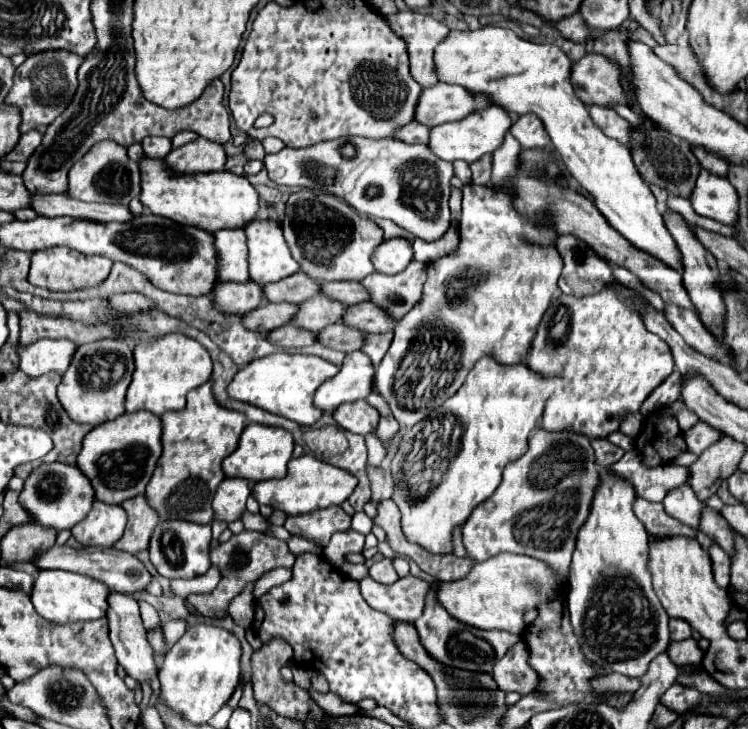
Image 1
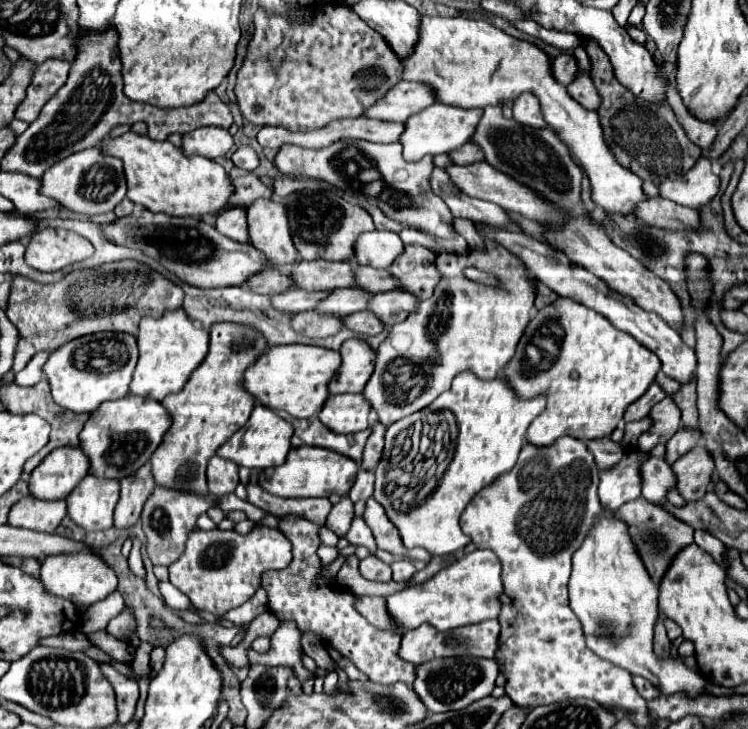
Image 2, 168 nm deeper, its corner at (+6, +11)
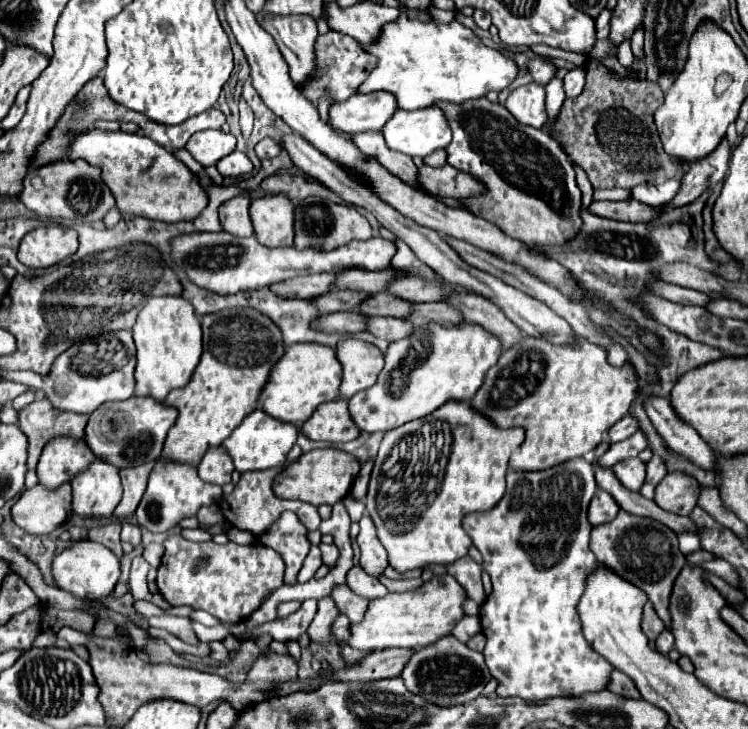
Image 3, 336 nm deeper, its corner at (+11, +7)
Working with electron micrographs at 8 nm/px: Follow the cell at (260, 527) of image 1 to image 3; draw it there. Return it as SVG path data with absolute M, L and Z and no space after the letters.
M230 307L202 317L204 353L188 385L172 389L164 399L178 409L178 421L168 431L162 457L198 465L210 445L222 445L240 421L256 409L270 369L284 355L286 343L278 325L252 307Z

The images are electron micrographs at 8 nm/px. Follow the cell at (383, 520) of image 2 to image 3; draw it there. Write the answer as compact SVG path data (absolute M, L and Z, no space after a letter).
M364 515L360 519L360 531L358 533L358 547L360 547L360 567L372 575L372 577L382 577L388 561L386 561L386 553L384 547L380 545L380 541L376 541L376 529L372 525L372 519L368 515Z

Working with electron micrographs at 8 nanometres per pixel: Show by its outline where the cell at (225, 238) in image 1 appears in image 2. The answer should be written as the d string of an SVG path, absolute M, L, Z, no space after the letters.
M233 207L233 209L225 209L217 215L217 223L215 229L239 243L247 243L249 235L247 235L247 219L245 219L245 209L243 207Z

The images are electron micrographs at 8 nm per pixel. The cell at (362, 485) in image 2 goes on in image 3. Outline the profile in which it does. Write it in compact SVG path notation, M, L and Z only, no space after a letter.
M348 497L342 501L344 505L346 505L346 509L348 509L348 513L350 513L350 519L354 523L358 523L360 519L362 519L362 515L364 515L364 501L348 501Z

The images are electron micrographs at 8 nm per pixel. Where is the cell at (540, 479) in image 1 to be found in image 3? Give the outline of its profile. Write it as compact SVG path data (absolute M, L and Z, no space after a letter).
M578 457L576 461L568 461L568 465L556 465L556 469L548 469L544 473L512 473L512 469L510 469L506 475L506 493L500 499L500 503L494 509L490 509L488 513L474 513L474 515L464 517L464 529L472 537L474 547L482 553L484 571L488 571L488 575L492 579L492 593L486 597L486 601L480 607L480 623L482 623L482 633L486 635L486 649L484 649L486 665L488 665L492 677L498 681L496 693L500 697L520 697L524 701L544 701L550 697L576 697L582 693L594 693L608 685L608 677L614 667L588 645L588 641L582 635L582 623L580 623L580 617L576 611L576 605L586 589L588 575L592 575L598 569L596 555L588 547L588 537L590 537L592 527L588 525L588 517L586 517L588 503L594 497L596 489L598 487L594 481L594 467L584 457Z

